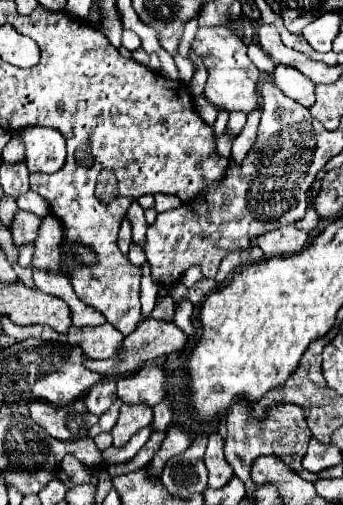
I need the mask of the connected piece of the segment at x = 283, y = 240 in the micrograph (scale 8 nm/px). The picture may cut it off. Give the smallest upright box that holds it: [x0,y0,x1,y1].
[252,225,310,257]

